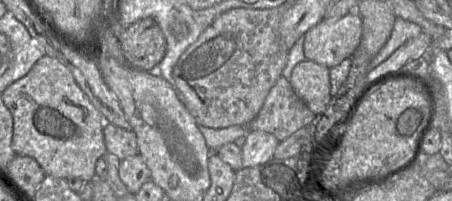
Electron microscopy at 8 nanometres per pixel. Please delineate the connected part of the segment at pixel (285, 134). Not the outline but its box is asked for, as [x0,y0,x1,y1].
[240,75,317,141]

